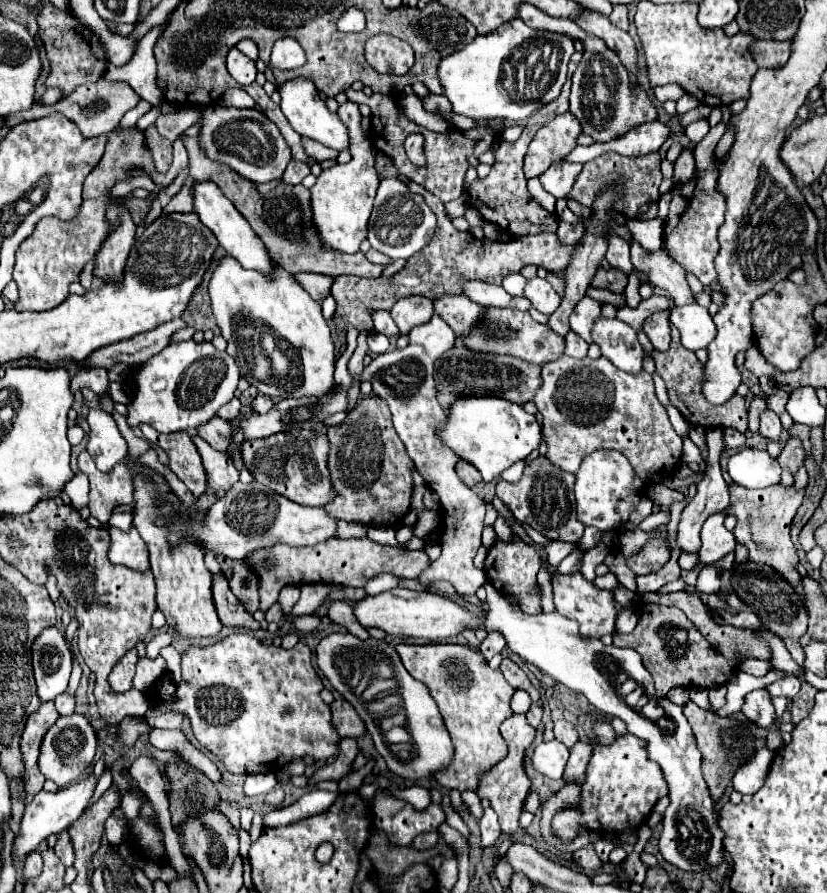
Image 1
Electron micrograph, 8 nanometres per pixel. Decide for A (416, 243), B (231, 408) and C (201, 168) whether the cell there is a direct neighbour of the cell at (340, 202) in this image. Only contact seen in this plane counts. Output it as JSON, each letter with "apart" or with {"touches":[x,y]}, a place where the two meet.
{"A":{"touches":[372,209]},"B":"apart","C":{"touches":[320,234]}}

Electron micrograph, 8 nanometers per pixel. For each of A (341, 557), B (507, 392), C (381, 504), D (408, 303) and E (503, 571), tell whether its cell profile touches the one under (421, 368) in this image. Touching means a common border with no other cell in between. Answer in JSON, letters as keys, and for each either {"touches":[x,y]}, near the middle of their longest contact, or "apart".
{"A":{"touches":[422,570]},"B":{"touches":[434,379]},"C":{"touches":[395,429]},"D":{"touches":[420,325]},"E":{"touches":[484,574]}}

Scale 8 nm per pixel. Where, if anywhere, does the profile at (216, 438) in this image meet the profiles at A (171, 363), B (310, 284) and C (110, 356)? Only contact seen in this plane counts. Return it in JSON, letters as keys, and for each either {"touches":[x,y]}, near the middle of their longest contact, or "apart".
{"A":{"touches":[205,421]},"B":"apart","C":"apart"}

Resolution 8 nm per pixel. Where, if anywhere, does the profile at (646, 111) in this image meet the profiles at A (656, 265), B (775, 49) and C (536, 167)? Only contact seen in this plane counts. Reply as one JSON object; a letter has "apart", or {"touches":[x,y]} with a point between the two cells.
{"A":"apart","B":"apart","C":{"touches":[577,120]}}

